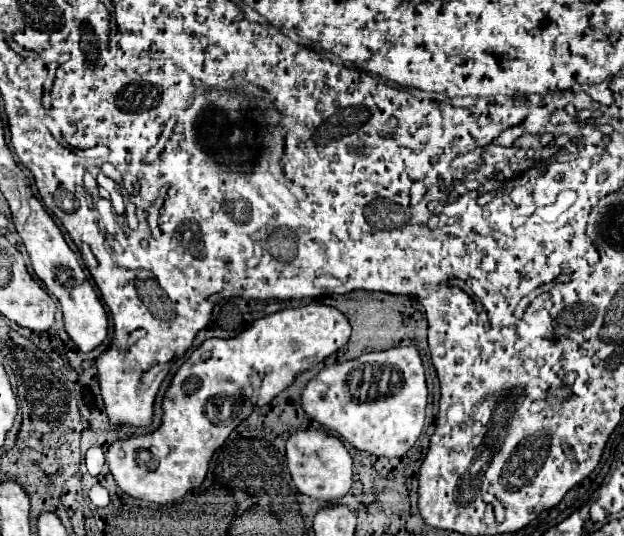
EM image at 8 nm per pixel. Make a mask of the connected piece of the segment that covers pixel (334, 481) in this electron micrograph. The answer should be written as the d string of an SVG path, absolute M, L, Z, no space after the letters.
M316 429L294 433L286 441L286 461L296 489L316 501L340 501L352 487L352 457L340 439Z

